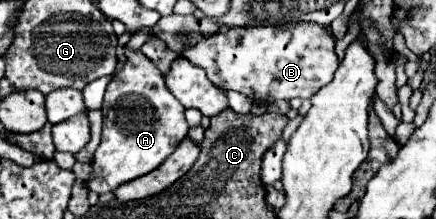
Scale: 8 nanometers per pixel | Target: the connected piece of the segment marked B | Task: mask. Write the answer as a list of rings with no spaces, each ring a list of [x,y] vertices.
[[[259,25],[255,29],[219,29],[213,37],[203,37],[197,45],[183,49],[193,65],[205,69],[207,77],[219,89],[235,89],[251,101],[271,103],[277,99],[309,99],[327,85],[339,59],[335,53],[335,37],[321,25]]]

